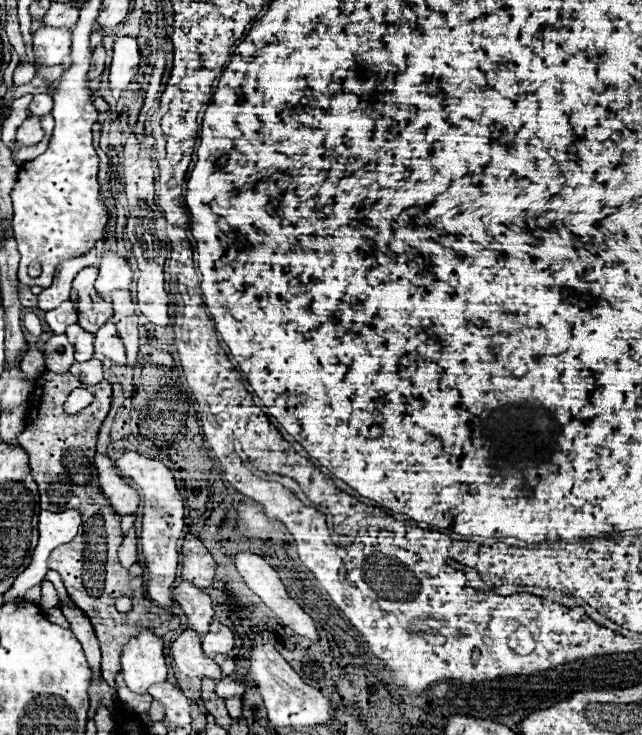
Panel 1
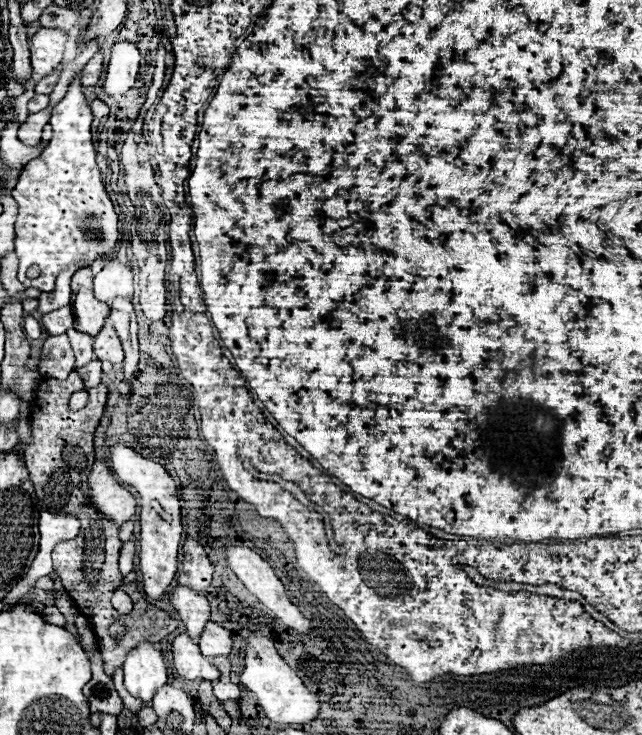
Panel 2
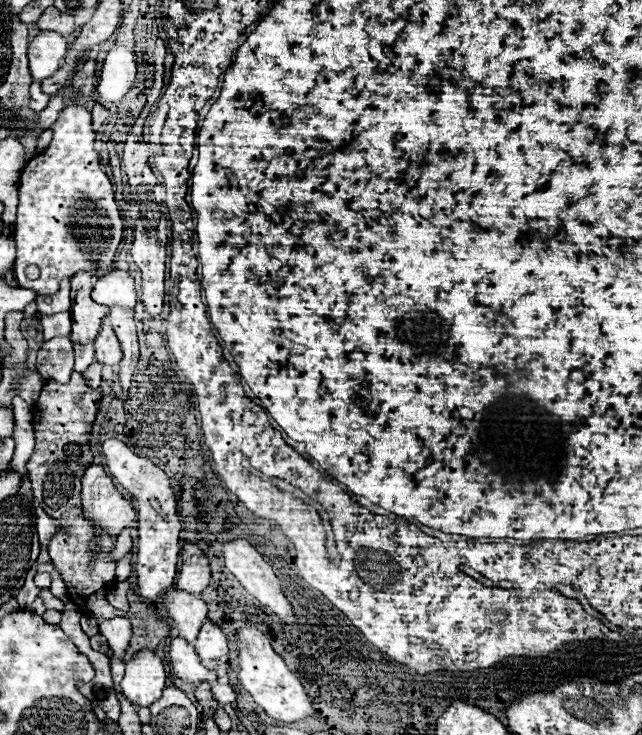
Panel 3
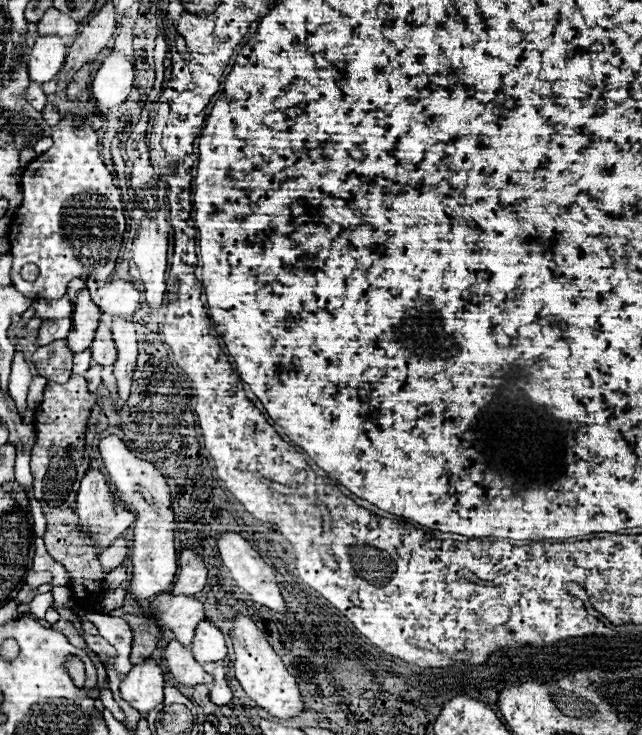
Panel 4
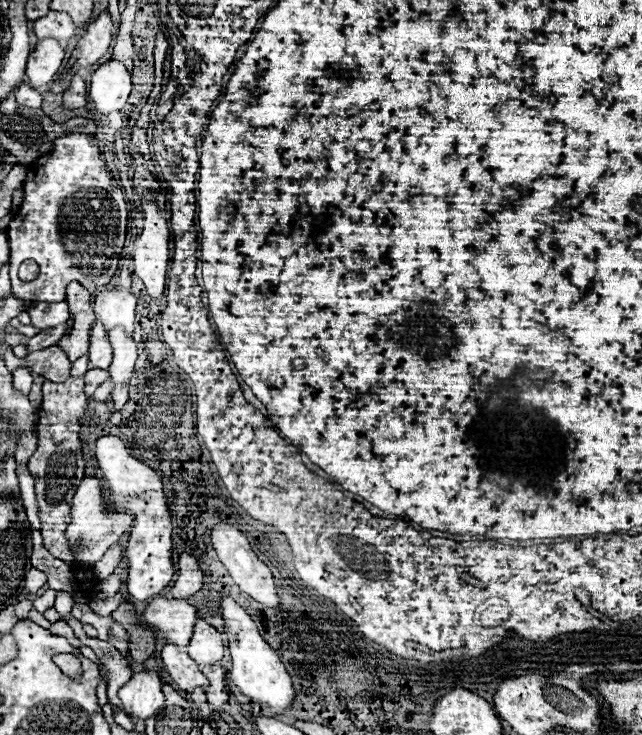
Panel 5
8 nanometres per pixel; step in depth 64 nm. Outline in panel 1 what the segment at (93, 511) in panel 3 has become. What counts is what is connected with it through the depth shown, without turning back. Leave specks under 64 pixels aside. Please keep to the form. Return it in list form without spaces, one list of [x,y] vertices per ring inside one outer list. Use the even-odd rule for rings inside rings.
[[[96,452],[94,460],[96,460],[96,468],[98,468],[100,488],[104,490],[104,496],[112,502],[116,514],[122,514],[122,516],[134,514],[140,504],[138,492],[118,476],[110,456]]]

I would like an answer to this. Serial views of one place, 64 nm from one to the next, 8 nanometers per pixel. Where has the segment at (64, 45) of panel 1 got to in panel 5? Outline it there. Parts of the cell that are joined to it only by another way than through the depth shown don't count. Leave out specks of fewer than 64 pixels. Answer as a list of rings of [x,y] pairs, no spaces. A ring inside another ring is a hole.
[[[54,38],[40,40],[28,56],[26,82],[30,86],[36,86],[38,90],[46,88],[46,84],[50,84],[56,72],[60,70],[62,60],[64,60],[64,48],[60,46],[60,42],[56,42]]]

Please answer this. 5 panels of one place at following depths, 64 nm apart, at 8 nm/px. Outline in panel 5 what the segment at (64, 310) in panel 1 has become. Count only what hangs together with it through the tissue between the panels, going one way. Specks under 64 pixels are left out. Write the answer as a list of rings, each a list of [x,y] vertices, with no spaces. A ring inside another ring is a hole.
[[[60,324],[60,326],[54,326],[54,328],[46,328],[42,332],[38,332],[34,338],[30,338],[28,342],[28,352],[34,352],[34,350],[42,350],[42,348],[48,348],[52,344],[56,344],[64,334],[66,334],[66,328],[68,324]]]

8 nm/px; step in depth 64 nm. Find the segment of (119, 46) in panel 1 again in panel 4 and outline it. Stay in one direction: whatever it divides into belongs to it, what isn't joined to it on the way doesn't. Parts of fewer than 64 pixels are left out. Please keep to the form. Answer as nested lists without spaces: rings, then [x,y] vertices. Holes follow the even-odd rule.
[[[110,52],[92,82],[92,98],[100,112],[110,112],[118,108],[134,82],[134,64],[124,52]]]

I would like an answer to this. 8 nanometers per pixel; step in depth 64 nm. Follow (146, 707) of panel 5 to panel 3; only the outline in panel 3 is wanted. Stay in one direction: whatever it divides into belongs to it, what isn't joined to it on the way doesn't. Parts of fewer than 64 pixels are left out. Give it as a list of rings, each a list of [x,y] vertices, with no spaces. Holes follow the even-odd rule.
[[[140,650],[130,662],[126,662],[126,674],[122,680],[122,690],[126,698],[144,708],[152,706],[160,698],[166,686],[166,672],[162,660],[154,650]]]

